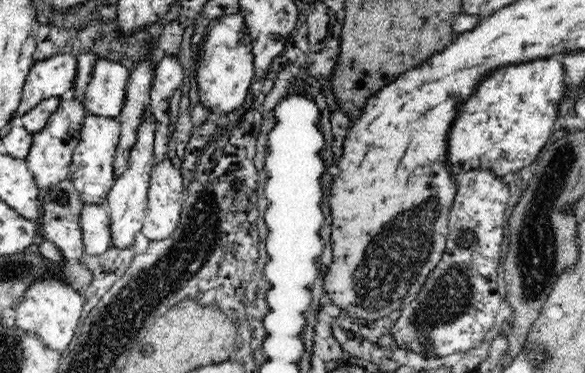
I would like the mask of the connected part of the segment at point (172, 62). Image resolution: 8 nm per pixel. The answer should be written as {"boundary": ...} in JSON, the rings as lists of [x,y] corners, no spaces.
{"boundary":[[[165,56],[154,68],[154,80],[151,87],[151,101],[157,106],[161,100],[169,100],[173,92],[183,84],[183,67],[178,57]]]}

